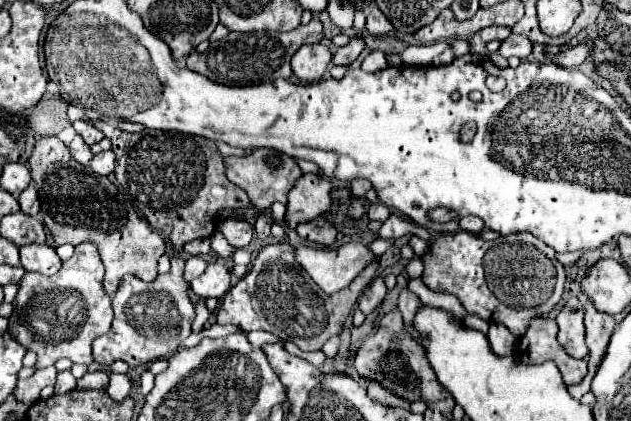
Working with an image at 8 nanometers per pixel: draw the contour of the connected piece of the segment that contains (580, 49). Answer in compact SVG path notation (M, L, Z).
M582 41L582 43L574 45L572 49L564 49L564 51L558 51L558 53L546 51L544 55L546 55L548 61L552 61L558 67L576 67L576 65L584 63L588 51L590 51L590 41Z

